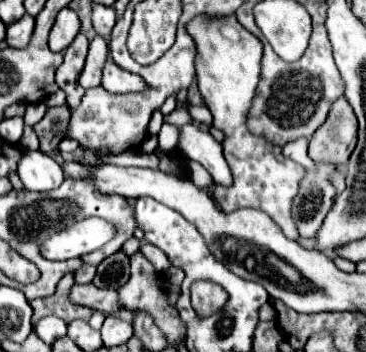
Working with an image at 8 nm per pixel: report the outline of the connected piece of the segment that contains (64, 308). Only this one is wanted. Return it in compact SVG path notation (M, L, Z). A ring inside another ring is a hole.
M67 273L59 285L57 291L53 293L53 297L43 297L43 299L33 299L31 307L33 307L33 323L37 323L41 317L45 315L57 315L61 317L65 323L73 321L73 319L89 319L91 317L91 309L75 305L69 299L69 291L75 285L75 273Z

